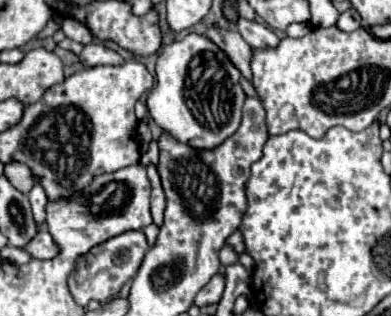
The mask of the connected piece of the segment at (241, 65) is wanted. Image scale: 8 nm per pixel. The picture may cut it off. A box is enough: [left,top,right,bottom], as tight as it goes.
[207,26,251,80]

